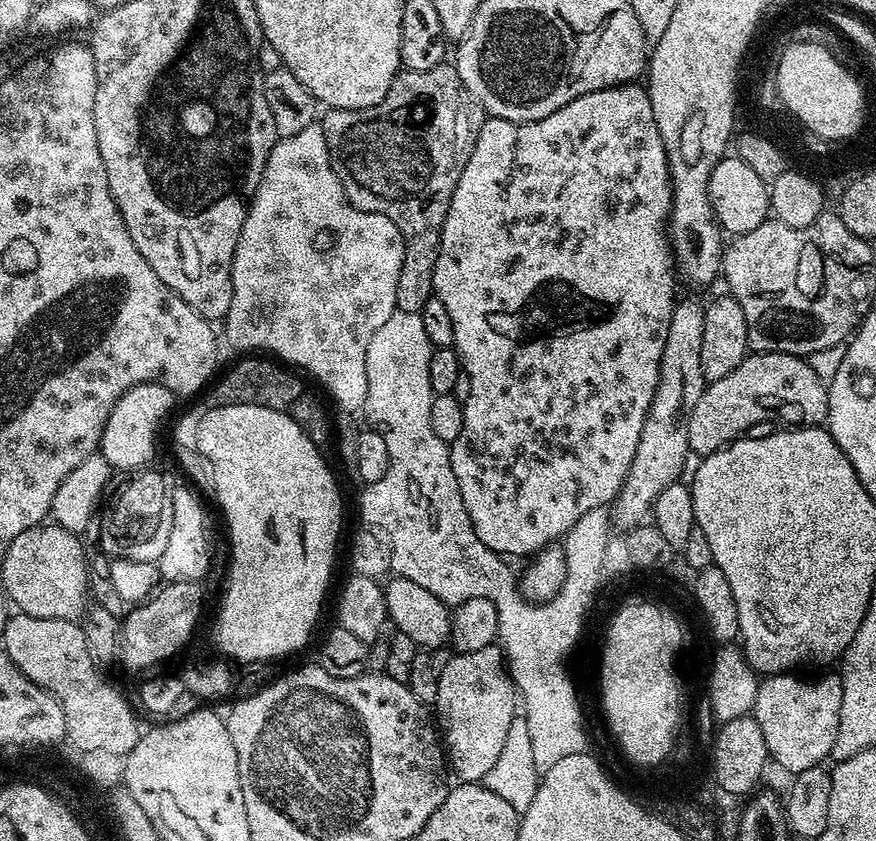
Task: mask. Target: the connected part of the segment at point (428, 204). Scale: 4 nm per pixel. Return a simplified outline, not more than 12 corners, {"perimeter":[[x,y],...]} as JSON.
{"perimeter":[[448,62],[325,113],[348,201],[390,218],[396,307],[434,294],[486,113]]}

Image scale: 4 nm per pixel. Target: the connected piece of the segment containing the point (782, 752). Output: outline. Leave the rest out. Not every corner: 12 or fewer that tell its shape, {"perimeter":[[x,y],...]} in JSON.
{"perimeter":[[772,674],[754,715],[788,774],[832,755],[842,683]]}

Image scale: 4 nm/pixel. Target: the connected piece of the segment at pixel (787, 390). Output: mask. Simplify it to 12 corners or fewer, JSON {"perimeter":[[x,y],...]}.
{"perimeter":[[749,355],[709,383],[688,446],[713,456],[776,415],[828,418],[825,381],[807,359]]}

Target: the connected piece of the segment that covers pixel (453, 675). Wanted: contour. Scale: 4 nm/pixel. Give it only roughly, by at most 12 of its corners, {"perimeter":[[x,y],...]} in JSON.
{"perimeter":[[491,643],[440,668],[451,771],[483,781],[518,692]]}

